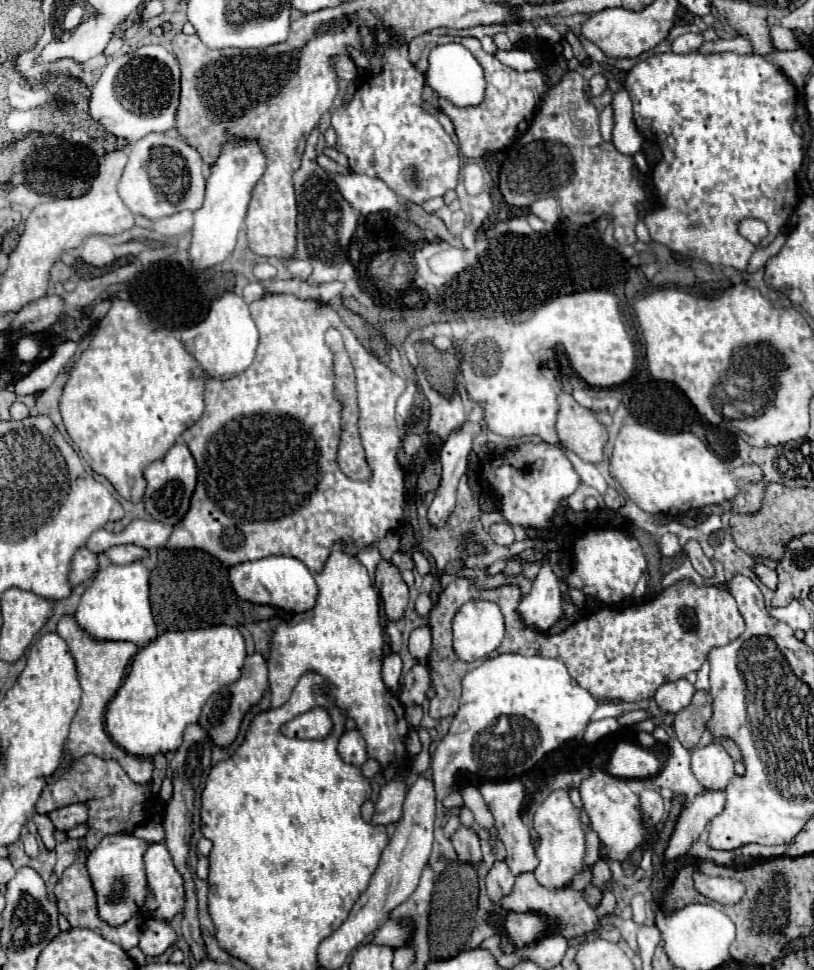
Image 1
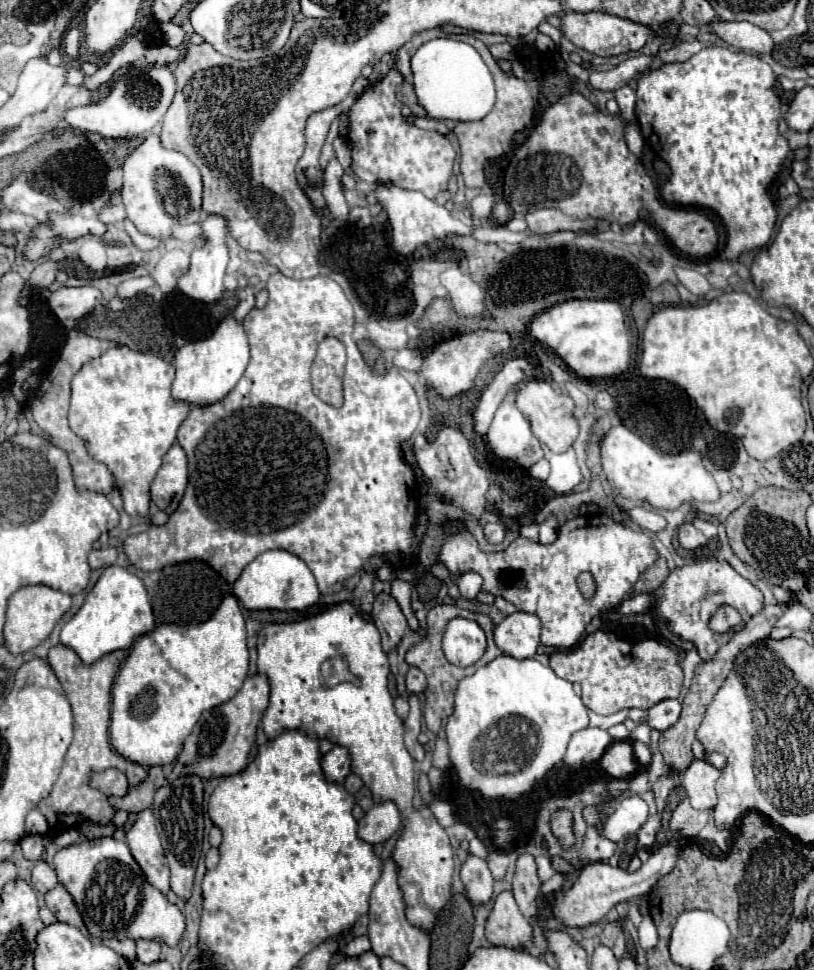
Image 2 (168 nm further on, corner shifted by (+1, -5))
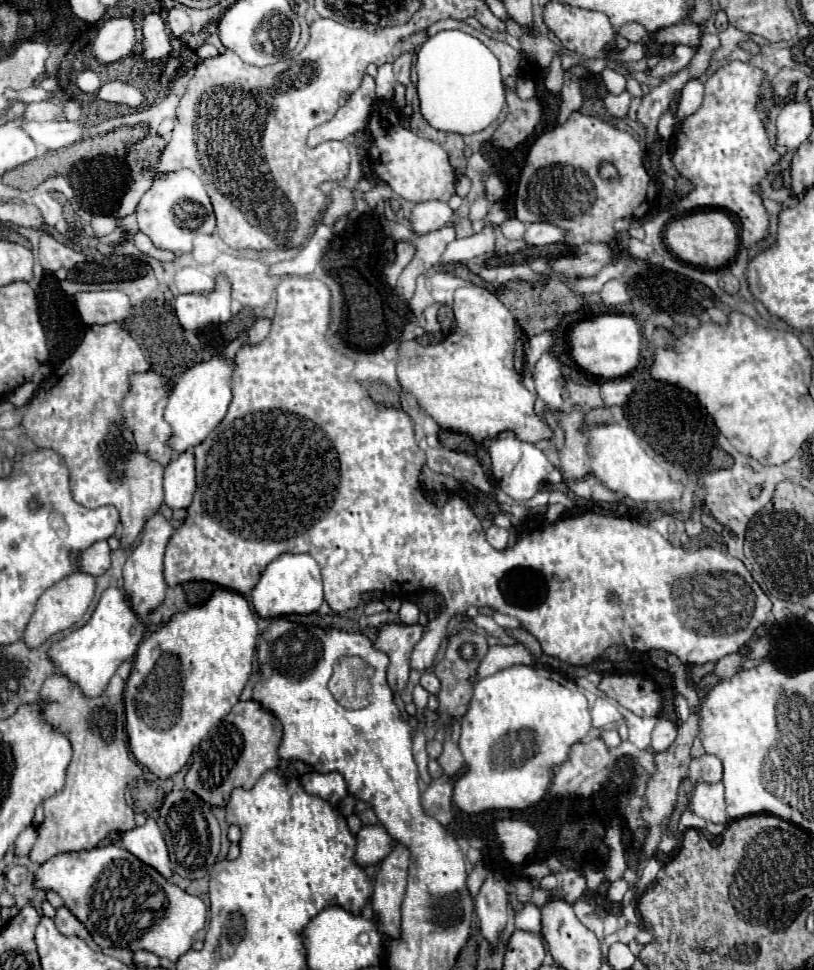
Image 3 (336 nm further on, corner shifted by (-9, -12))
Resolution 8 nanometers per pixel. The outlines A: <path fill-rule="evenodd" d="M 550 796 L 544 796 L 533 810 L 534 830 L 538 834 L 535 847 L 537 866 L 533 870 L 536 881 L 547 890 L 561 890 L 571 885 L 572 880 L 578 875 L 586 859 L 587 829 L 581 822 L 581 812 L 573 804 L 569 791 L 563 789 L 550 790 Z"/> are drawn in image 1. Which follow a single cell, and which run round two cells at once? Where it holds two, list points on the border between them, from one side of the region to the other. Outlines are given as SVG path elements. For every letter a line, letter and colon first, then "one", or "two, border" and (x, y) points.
A: one

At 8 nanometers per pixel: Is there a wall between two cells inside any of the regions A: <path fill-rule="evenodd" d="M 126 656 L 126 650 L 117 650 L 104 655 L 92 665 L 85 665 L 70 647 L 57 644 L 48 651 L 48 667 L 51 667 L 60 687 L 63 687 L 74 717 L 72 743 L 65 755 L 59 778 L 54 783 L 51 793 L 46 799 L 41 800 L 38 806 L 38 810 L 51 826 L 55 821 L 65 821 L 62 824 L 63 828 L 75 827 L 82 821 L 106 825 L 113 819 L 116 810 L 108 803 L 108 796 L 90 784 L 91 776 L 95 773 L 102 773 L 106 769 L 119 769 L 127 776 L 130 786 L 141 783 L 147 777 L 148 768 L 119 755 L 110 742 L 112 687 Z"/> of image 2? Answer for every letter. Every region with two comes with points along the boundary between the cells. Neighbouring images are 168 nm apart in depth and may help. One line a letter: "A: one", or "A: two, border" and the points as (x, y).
A: one

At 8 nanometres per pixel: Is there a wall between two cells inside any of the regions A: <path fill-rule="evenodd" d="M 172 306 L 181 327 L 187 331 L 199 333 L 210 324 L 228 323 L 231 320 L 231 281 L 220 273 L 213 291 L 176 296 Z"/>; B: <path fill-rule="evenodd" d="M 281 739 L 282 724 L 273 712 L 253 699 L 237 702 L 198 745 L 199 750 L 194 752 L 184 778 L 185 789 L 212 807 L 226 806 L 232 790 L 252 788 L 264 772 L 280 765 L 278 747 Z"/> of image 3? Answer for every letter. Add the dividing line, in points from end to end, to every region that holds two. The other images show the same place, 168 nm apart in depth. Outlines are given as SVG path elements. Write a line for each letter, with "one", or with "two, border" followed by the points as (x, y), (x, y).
A: one
B: one

